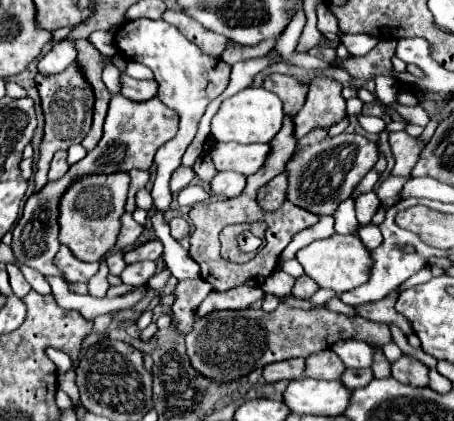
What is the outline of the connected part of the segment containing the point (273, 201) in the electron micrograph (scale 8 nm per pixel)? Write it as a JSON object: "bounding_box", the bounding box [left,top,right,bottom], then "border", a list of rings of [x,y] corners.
{"bounding_box":[258,174,288,212],"border":[[[280,174],[280,176],[272,178],[266,186],[262,186],[258,190],[258,204],[262,206],[264,212],[274,212],[274,210],[278,210],[284,204],[286,186],[288,186],[286,174]]]}

